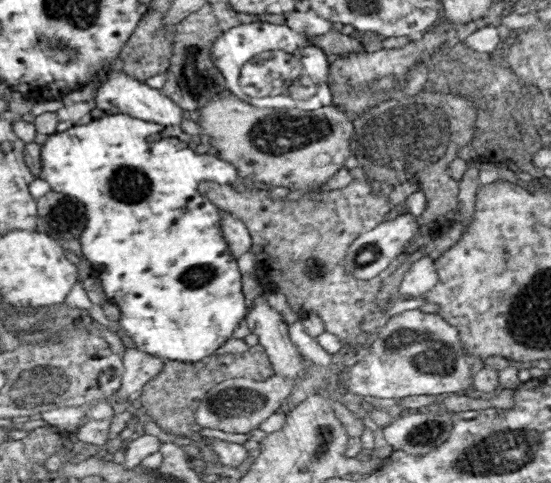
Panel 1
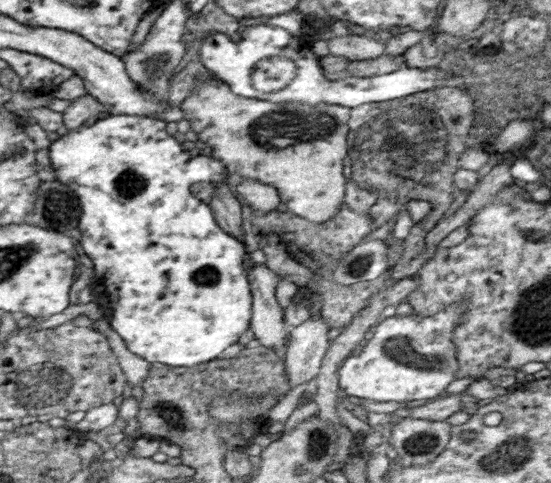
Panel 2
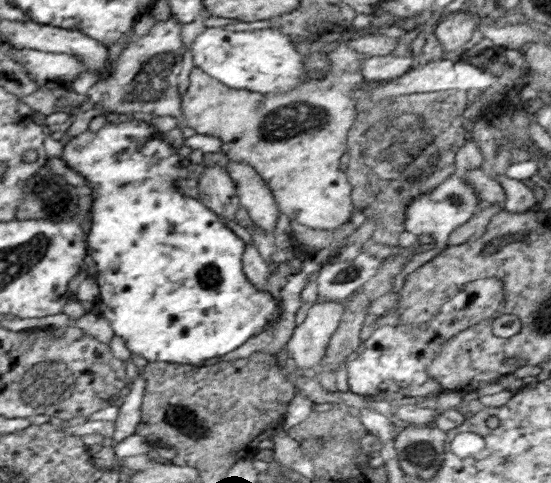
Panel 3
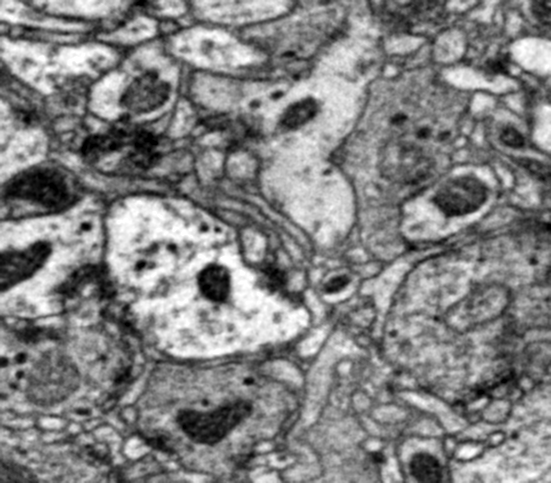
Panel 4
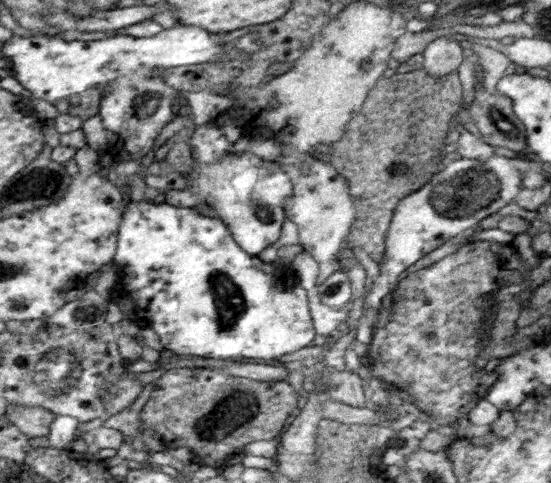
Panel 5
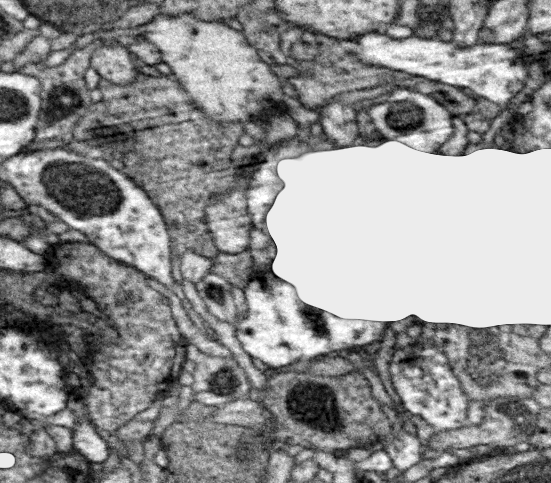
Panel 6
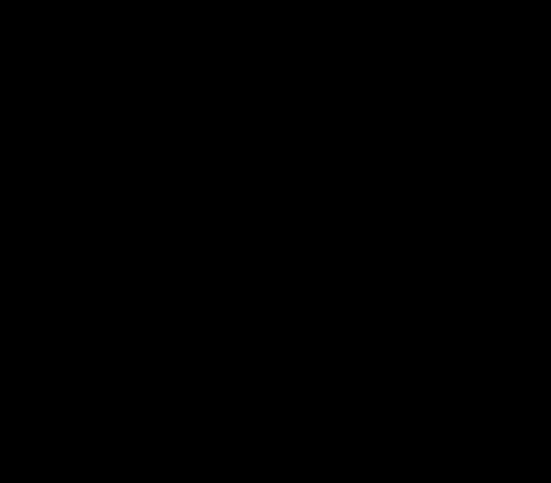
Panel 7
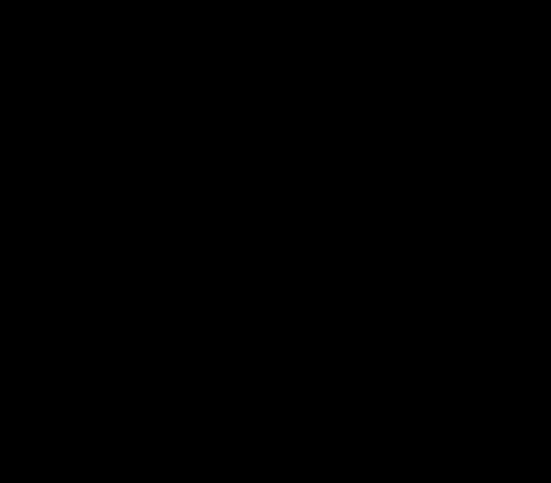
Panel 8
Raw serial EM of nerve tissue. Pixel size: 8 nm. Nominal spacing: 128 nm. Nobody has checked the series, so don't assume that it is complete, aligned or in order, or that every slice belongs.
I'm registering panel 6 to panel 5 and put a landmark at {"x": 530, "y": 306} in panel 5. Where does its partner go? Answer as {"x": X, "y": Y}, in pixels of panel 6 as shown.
{"x": 20, "y": 306}

